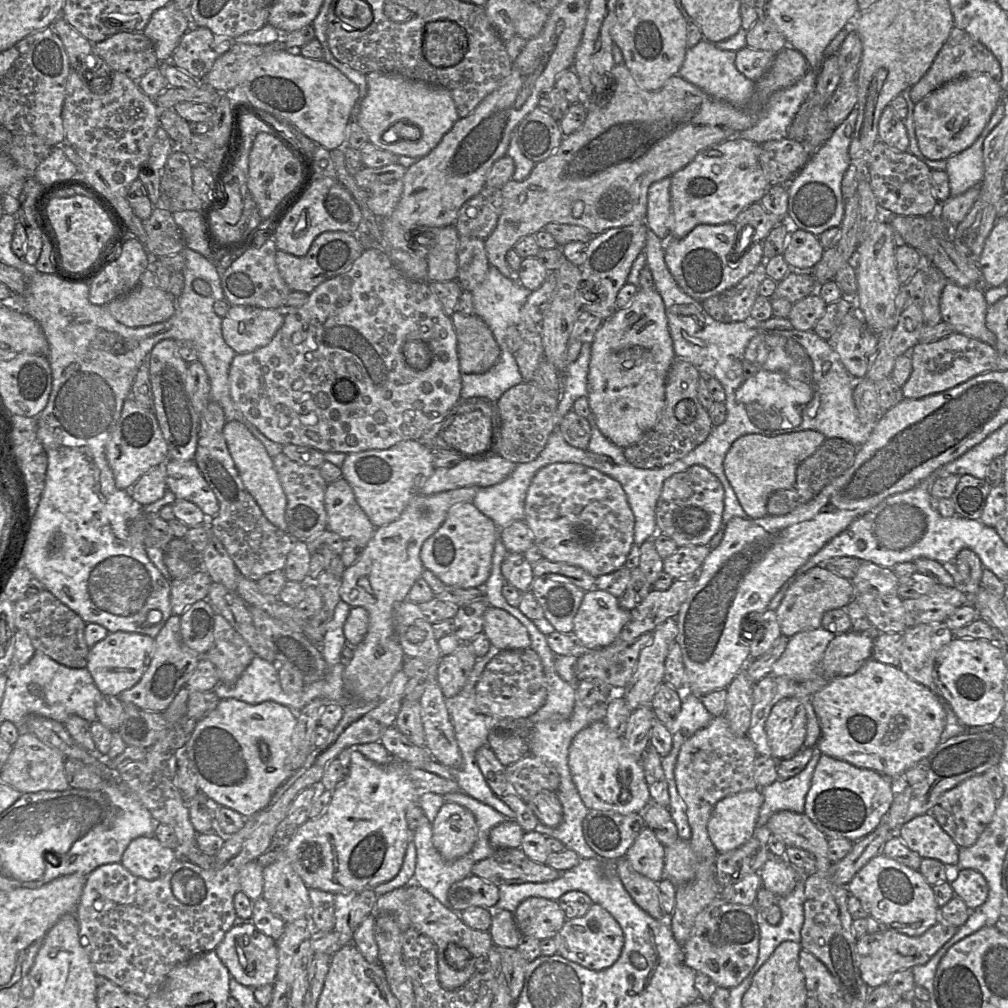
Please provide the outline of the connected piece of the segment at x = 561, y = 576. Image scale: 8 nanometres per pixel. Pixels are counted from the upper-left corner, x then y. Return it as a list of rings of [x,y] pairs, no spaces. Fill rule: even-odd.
[[[547,559],[533,564],[534,578],[546,578],[561,583],[571,583],[583,591],[599,590],[596,578],[583,568],[567,563],[551,562]]]

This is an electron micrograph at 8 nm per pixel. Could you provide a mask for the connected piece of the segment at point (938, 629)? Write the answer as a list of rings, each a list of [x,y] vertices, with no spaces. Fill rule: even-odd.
[[[924,623],[908,627],[903,633],[899,668],[913,680],[942,696],[933,678],[935,661],[954,638],[954,632],[941,623]]]

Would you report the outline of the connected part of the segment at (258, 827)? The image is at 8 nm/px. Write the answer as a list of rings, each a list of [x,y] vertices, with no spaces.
[[[401,669],[393,676],[377,700],[369,703],[345,701],[342,704],[344,715],[337,727],[330,731],[326,743],[314,748],[303,766],[291,774],[274,792],[265,808],[246,818],[239,831],[225,837],[223,847],[215,855],[212,868],[203,869],[185,859],[176,859],[165,875],[154,880],[133,875],[120,862],[103,864],[88,874],[76,909],[76,917],[79,922],[80,943],[85,948],[96,975],[111,980],[126,992],[135,993],[147,999],[160,989],[167,974],[175,966],[200,953],[215,949],[225,933],[235,924],[237,915],[233,898],[240,890],[240,868],[270,849],[274,838],[279,835],[279,824],[286,817],[296,796],[308,787],[319,787],[330,761],[337,759],[344,749],[354,749],[356,745],[379,741],[384,732],[395,725],[408,681],[409,678]]]

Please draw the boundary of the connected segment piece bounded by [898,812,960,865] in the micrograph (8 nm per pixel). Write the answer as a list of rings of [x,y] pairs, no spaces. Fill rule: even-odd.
[[[929,812],[903,824],[898,836],[922,859],[937,859],[945,865],[958,863],[960,850],[958,845]]]

